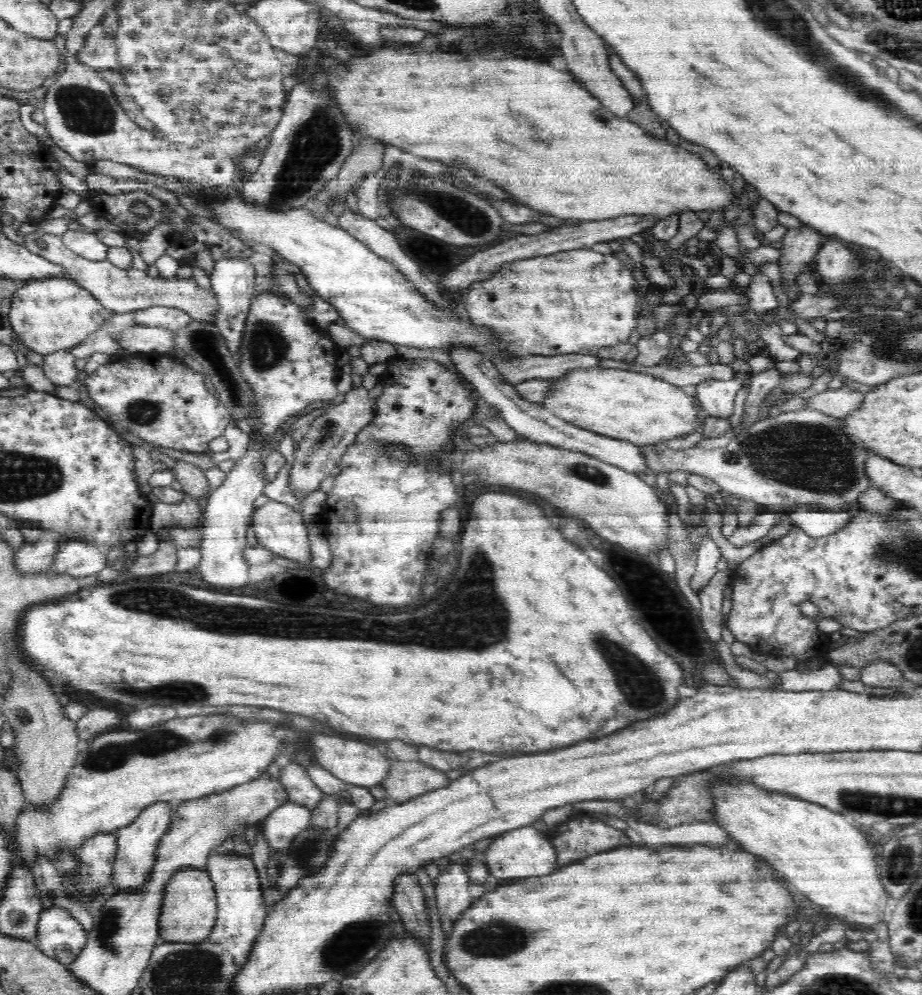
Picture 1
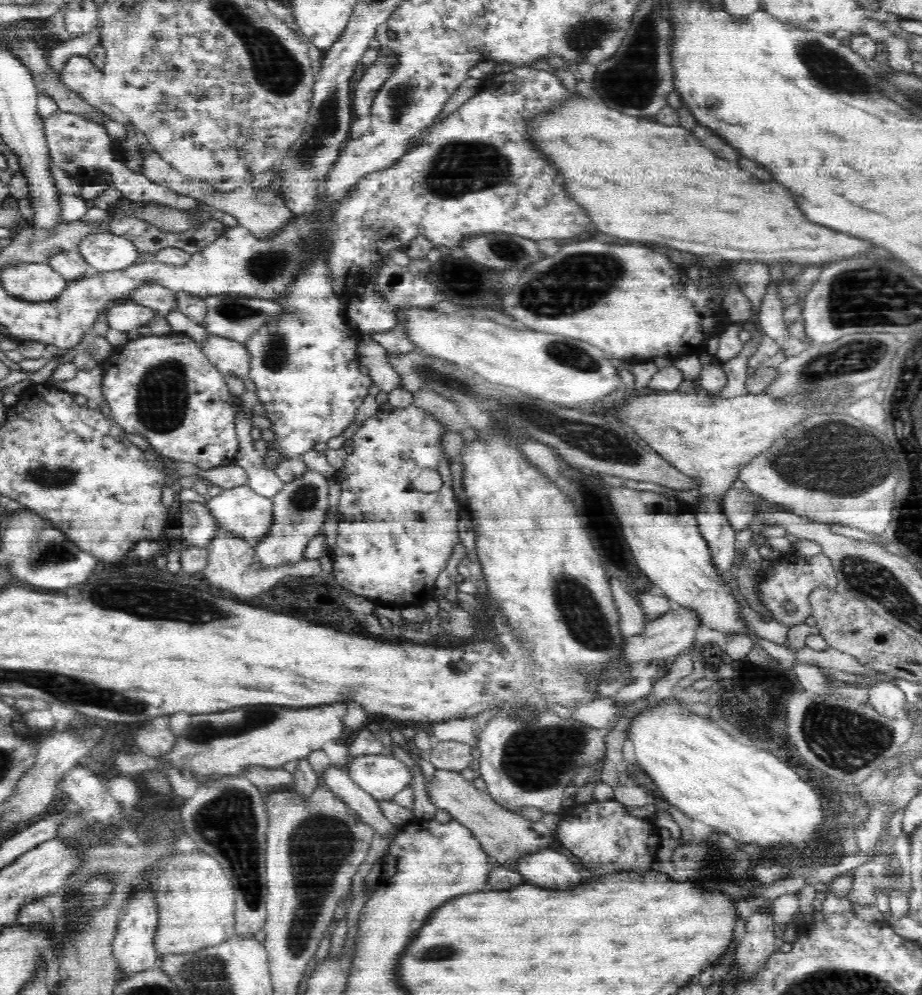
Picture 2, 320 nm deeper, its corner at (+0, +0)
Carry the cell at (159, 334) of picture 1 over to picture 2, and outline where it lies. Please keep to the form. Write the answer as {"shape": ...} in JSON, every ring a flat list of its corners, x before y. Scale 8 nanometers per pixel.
{"shape":[[209,335,202,342,200,351,206,353,206,358,212,362,218,371,225,376,234,375,239,378,248,376,250,372,250,353,246,345,234,339,218,335]]}

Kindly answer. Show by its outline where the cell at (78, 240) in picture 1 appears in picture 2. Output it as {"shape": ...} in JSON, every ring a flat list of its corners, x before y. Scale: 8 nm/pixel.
{"shape":[[95,231,78,242,79,254,93,272,124,270,133,266,140,257,130,239,114,232]]}

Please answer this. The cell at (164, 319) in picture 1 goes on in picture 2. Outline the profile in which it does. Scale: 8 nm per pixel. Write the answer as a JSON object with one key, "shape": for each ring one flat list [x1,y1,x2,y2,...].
{"shape":[[125,299,112,303,105,314,110,328,129,332,150,324,159,313,134,300]]}

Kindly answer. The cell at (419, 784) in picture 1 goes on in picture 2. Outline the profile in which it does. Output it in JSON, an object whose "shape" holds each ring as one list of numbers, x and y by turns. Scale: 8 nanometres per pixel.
{"shape":[[436,769,434,778,426,780,426,792,436,808,449,812,451,818,470,829,480,846,489,854,493,866,514,867,522,854,546,850,556,840,556,826,560,822,560,814,546,813,537,821,524,819,492,800,485,791,474,787,472,781,466,780,459,771]]}

